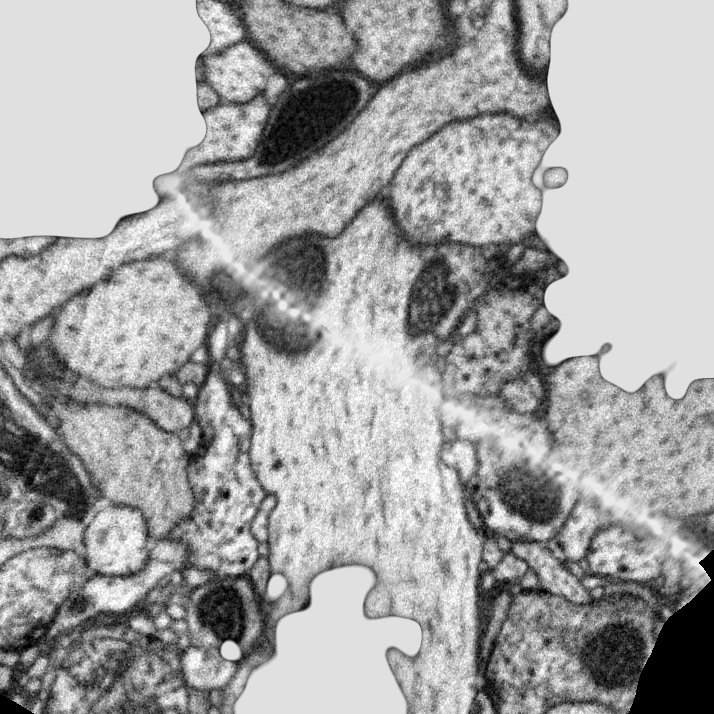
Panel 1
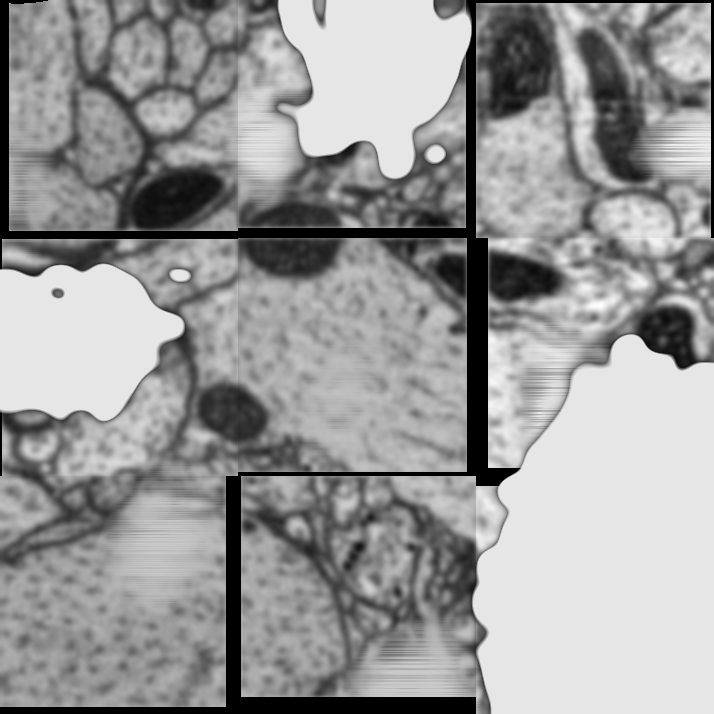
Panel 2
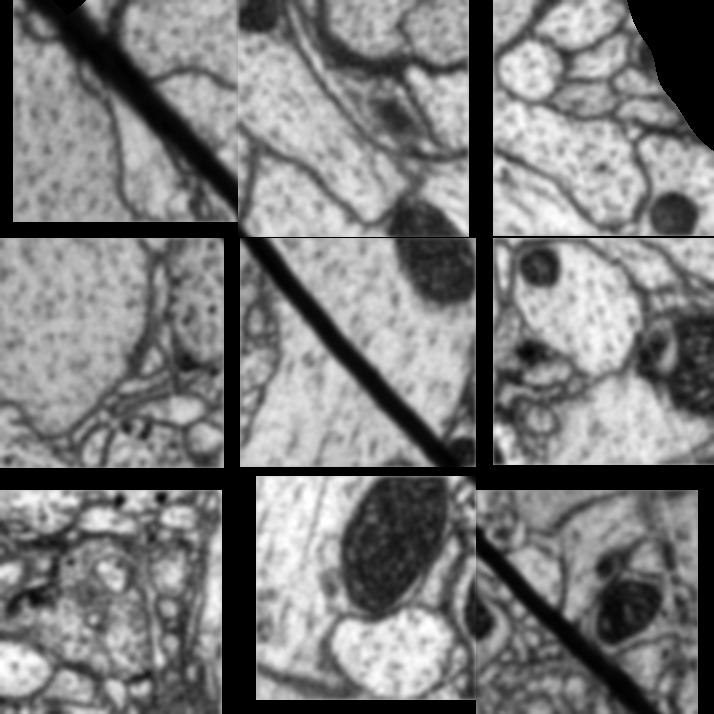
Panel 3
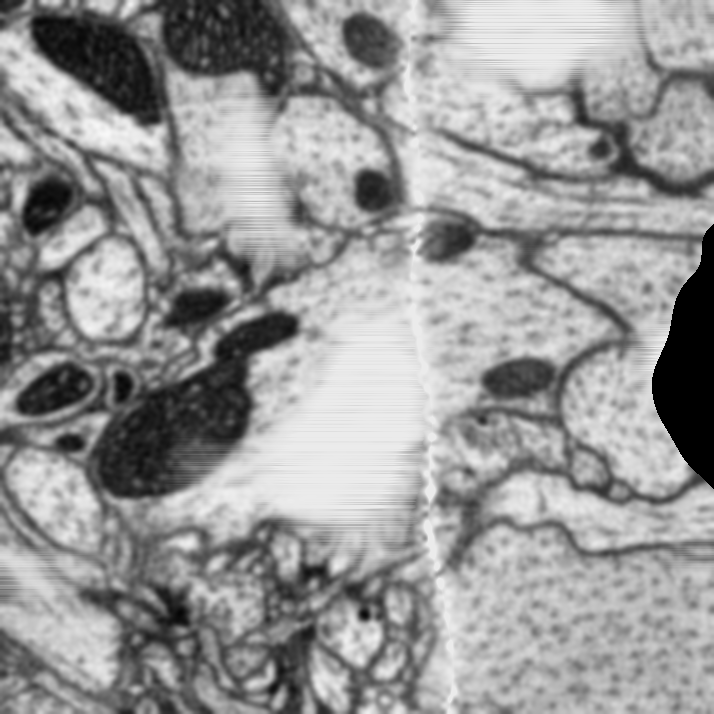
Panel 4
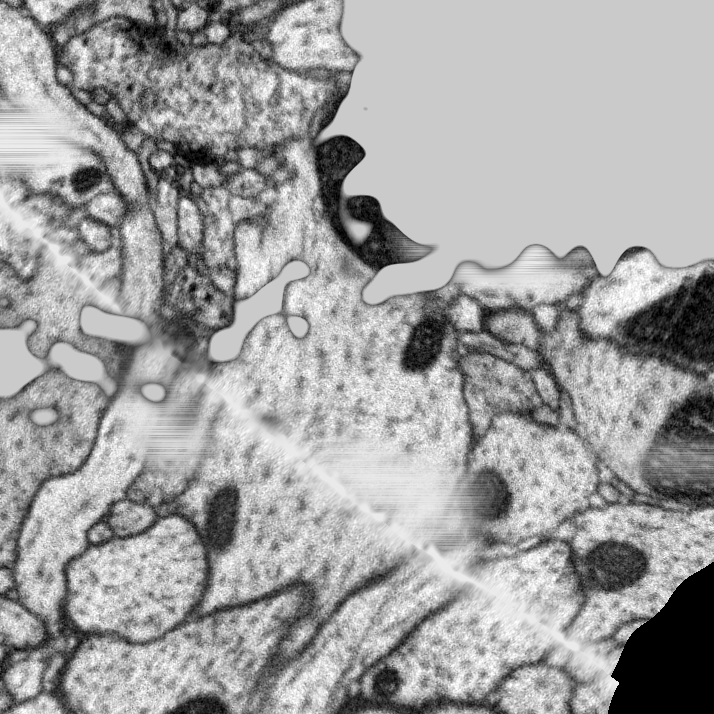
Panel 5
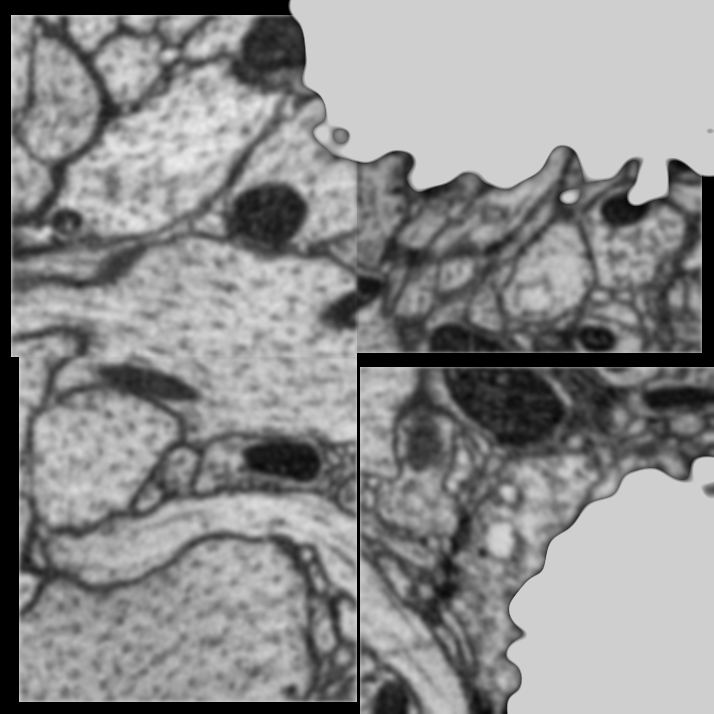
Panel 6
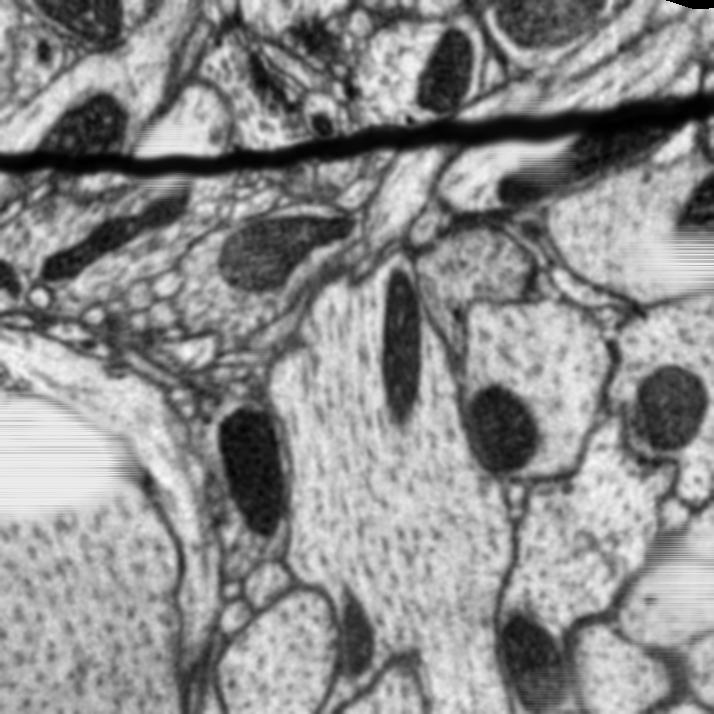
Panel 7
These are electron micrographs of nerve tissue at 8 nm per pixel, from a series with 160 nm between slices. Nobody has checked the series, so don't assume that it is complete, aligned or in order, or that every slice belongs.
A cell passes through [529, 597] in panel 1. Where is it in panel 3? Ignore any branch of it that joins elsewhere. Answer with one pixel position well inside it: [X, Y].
[119, 646]

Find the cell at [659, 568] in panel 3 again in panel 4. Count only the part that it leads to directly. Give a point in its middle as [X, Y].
[134, 211]

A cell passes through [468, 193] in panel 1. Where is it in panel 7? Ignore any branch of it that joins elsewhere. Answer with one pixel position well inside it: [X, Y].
[276, 675]

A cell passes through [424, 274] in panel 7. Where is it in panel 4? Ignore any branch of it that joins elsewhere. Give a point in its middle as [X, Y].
[299, 243]

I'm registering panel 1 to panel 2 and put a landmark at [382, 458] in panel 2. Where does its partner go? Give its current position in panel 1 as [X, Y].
[427, 453]

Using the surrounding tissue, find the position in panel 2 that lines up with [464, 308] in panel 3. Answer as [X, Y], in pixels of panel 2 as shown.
[326, 223]

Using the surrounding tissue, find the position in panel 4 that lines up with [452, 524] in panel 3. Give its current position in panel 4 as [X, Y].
[136, 392]

